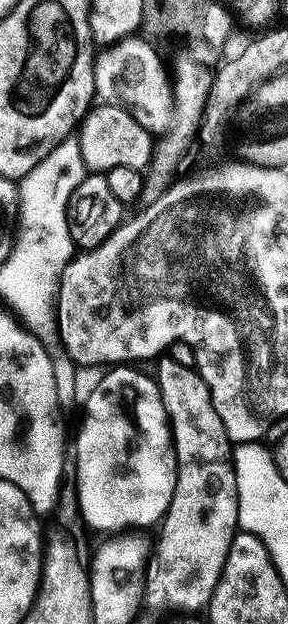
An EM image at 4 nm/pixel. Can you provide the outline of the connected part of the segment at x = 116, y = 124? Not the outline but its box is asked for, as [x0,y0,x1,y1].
[78,103,154,174]

